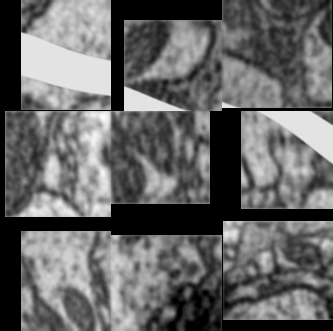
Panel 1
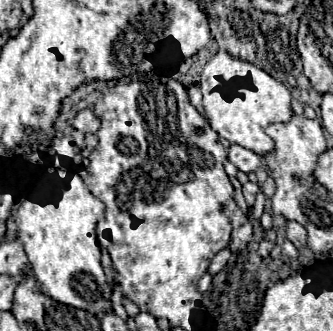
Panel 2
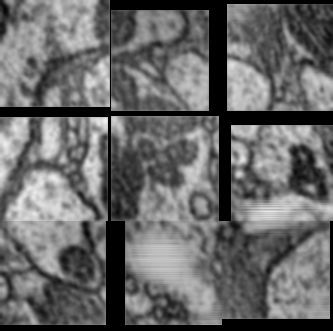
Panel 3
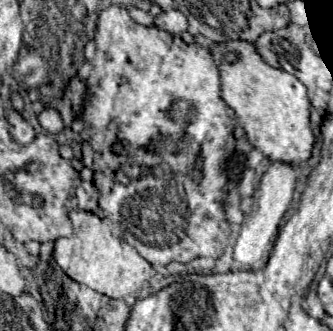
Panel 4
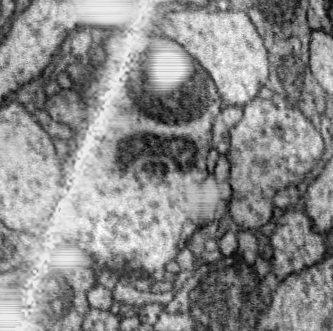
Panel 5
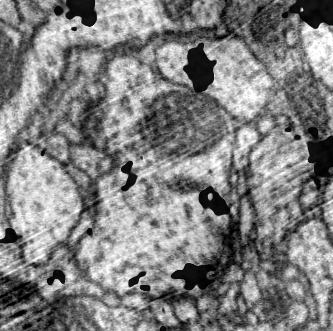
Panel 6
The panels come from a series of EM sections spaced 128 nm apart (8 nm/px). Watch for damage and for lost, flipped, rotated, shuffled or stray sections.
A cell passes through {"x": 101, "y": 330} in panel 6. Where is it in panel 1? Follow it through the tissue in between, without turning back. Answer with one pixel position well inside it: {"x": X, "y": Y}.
{"x": 43, "y": 321}

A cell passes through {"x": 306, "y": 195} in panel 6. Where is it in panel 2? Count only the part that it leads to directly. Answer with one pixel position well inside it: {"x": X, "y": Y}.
{"x": 296, "y": 232}

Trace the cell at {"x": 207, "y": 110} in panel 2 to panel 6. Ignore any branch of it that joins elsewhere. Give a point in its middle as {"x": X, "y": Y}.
{"x": 220, "y": 67}

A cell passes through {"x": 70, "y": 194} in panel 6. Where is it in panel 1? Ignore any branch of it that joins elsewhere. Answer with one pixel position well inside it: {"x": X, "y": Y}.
{"x": 56, "y": 250}

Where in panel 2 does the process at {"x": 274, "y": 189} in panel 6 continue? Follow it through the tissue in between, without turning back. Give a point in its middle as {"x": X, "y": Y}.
{"x": 299, "y": 144}

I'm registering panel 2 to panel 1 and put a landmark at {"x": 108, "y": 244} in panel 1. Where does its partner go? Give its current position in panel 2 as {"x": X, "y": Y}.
{"x": 116, "y": 210}

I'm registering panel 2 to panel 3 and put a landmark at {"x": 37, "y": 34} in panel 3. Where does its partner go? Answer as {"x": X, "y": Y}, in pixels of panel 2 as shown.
{"x": 68, "y": 28}

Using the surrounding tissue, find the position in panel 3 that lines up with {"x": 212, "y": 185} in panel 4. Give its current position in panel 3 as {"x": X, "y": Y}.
{"x": 97, "y": 136}

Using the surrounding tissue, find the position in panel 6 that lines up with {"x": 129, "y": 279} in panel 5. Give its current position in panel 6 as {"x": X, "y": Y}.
{"x": 171, "y": 314}

